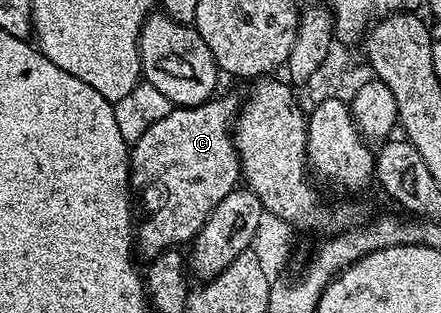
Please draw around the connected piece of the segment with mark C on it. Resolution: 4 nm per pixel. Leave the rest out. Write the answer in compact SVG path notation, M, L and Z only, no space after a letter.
M219 96L205 100L194 108L173 107L166 118L154 122L154 126L150 126L150 130L146 130L146 134L142 134L142 138L131 145L130 164L135 175L137 172L144 176L146 183L153 184L164 195L164 205L141 228L139 225L135 233L134 244L141 257L151 258L167 248L187 245L196 237L198 230L202 230L214 206L218 206L218 202L222 202L222 198L226 198L226 194L230 194L241 183L240 159L230 131L238 115L238 100L236 104L232 96Z

